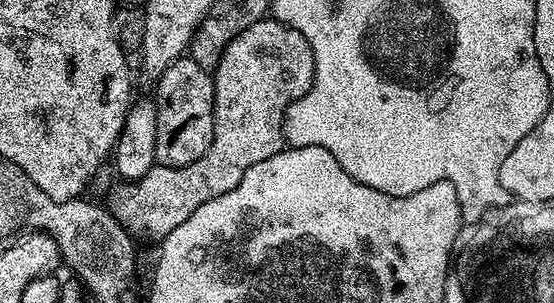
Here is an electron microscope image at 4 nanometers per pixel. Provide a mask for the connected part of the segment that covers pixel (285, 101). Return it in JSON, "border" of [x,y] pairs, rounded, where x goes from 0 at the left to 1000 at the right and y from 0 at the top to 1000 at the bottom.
{"border":[[[482,56],[466,76],[448,83],[448,96],[440,96],[440,109],[433,109],[415,139],[412,162],[404,162],[404,175],[397,188],[394,224],[383,244],[386,251],[386,449],[383,452],[383,479],[375,479],[368,518],[347,531],[347,545],[332,545],[330,551],[280,545],[267,558],[267,571],[260,584],[240,597],[215,601],[215,617],[199,644],[200,673],[197,670],[197,680],[208,713],[222,716],[220,710],[227,710],[229,723],[224,723],[224,729],[233,752],[271,749],[274,772],[285,776],[283,782],[298,782],[303,769],[310,769],[310,756],[319,756],[323,743],[332,743],[332,729],[339,729],[339,716],[347,716],[347,703],[354,703],[354,690],[361,690],[361,677],[384,663],[390,650],[404,650],[404,637],[412,637],[412,624],[426,624],[426,611],[433,611],[440,571],[448,571],[448,558],[455,558],[455,545],[469,545],[469,531],[484,531],[484,518],[505,505],[518,482],[516,442],[509,422],[516,409],[516,363],[523,356],[525,340],[534,337],[534,330],[556,307],[556,294],[567,264],[567,191],[556,135],[549,135],[549,109],[513,83],[498,59]]]}

